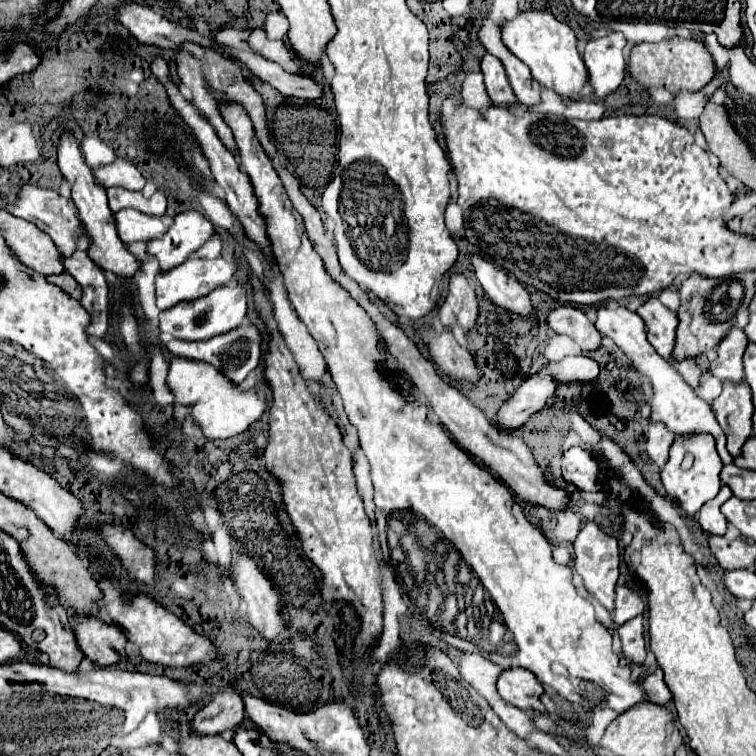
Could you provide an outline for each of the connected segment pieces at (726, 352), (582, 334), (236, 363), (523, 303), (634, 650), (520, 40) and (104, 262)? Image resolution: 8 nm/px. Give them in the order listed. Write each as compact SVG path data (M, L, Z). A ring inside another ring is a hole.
M734 328L728 338L724 338L718 344L718 358L710 364L710 372L720 380L720 382L740 382L744 378L742 370L742 354L746 350L746 336L744 330Z
M558 306L548 312L548 326L556 334L570 336L584 352L596 350L600 346L600 332L596 326L586 318L580 308L574 306Z
M252 324L240 326L240 328L236 328L236 332L228 332L224 336L216 336L216 338L204 340L200 344L188 344L184 340L168 340L166 348L170 350L172 356L212 364L220 374L224 374L236 386L242 384L244 378L258 366L260 356L262 356L262 352L260 352L260 334Z
M472 254L470 258L472 258L472 266L474 266L478 282L482 284L490 300L496 302L496 306L508 308L522 316L528 316L532 312L530 294L514 276L496 268L492 262L484 260L478 254Z
M642 616L632 618L628 624L622 624L618 628L618 636L624 646L624 658L630 664L642 666L646 660L646 642L644 642L644 626Z
M524 10L514 20L502 22L504 44L532 70L532 76L560 96L578 96L586 84L584 60L576 50L576 36L568 24L558 22L546 10Z
M62 132L60 142L58 142L58 166L62 170L62 174L66 176L66 180L72 186L72 200L78 208L78 218L82 220L86 234L90 236L90 258L104 270L114 272L116 276L122 278L132 278L134 272L138 270L138 260L128 254L126 246L122 244L122 240L116 236L116 228L112 228L112 212L108 208L108 200L106 200L106 190L104 186L96 184L92 170L88 168L82 152L80 152L80 144L74 138L72 132Z

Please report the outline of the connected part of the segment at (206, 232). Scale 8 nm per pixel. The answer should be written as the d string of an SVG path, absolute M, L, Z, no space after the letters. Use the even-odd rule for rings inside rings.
M188 210L174 218L164 236L146 242L146 254L158 260L160 274L164 274L176 264L182 264L212 234L214 226L210 220L196 210Z

